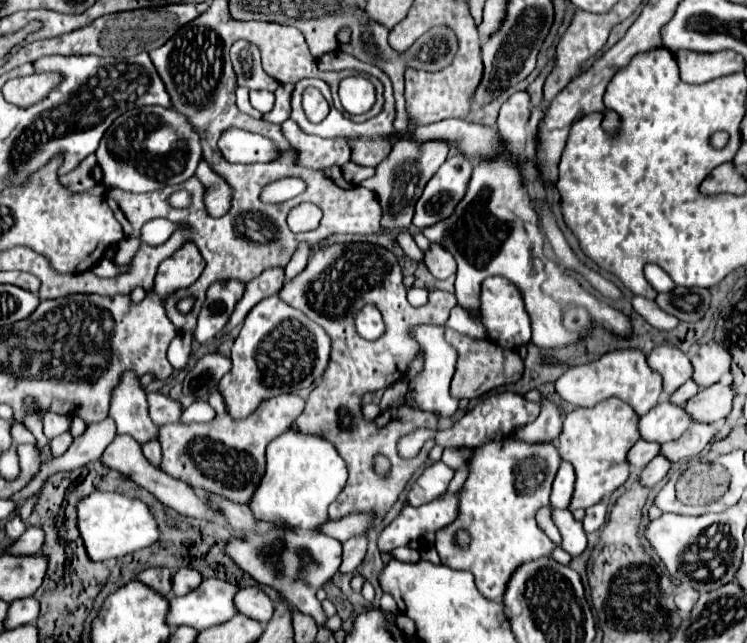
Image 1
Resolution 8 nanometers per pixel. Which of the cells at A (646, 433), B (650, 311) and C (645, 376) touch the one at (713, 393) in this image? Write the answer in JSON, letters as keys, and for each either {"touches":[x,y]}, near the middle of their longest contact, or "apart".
{"A":{"touches":[688,413]},"B":"apart","C":"apart"}

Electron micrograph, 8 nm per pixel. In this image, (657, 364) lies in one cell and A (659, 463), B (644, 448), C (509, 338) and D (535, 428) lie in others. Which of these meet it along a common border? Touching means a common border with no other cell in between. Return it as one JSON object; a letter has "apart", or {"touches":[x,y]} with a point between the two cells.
{"A":"apart","B":"apart","C":"apart","D":"apart"}

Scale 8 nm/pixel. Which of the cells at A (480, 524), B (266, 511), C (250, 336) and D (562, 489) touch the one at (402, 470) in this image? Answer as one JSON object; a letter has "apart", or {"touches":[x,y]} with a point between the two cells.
{"A":"apart","B":{"touches":[338,455]},"C":{"touches":[320,327]},"D":"apart"}

